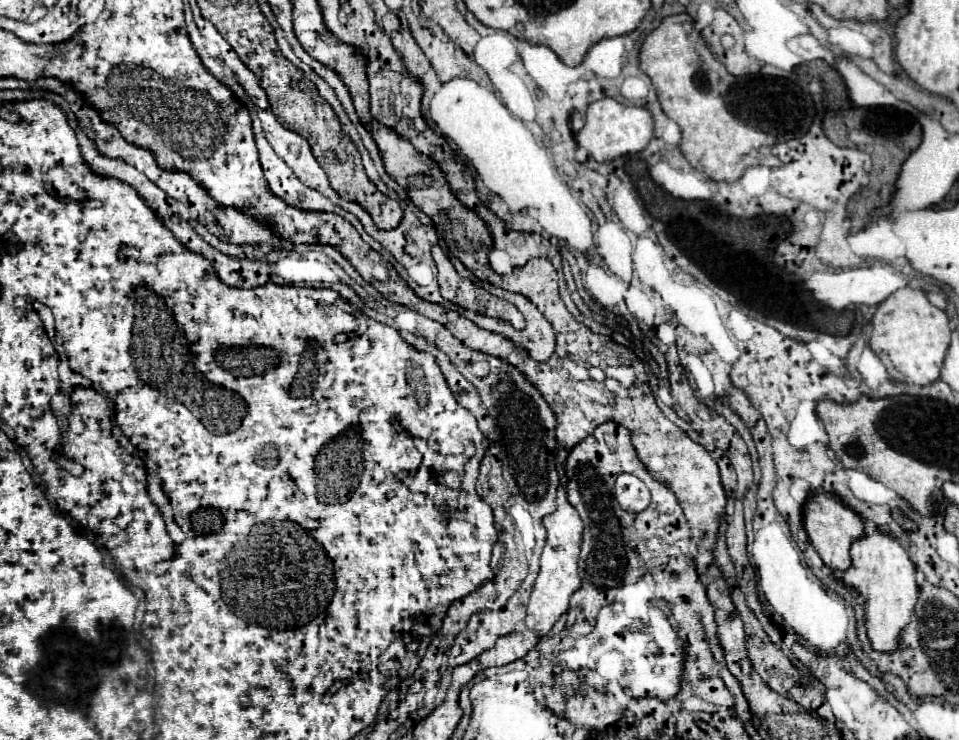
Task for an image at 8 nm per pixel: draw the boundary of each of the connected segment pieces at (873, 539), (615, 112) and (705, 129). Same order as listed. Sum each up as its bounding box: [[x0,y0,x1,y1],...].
[[844,532,918,654],[576,98,652,162],[638,14,780,182]]

